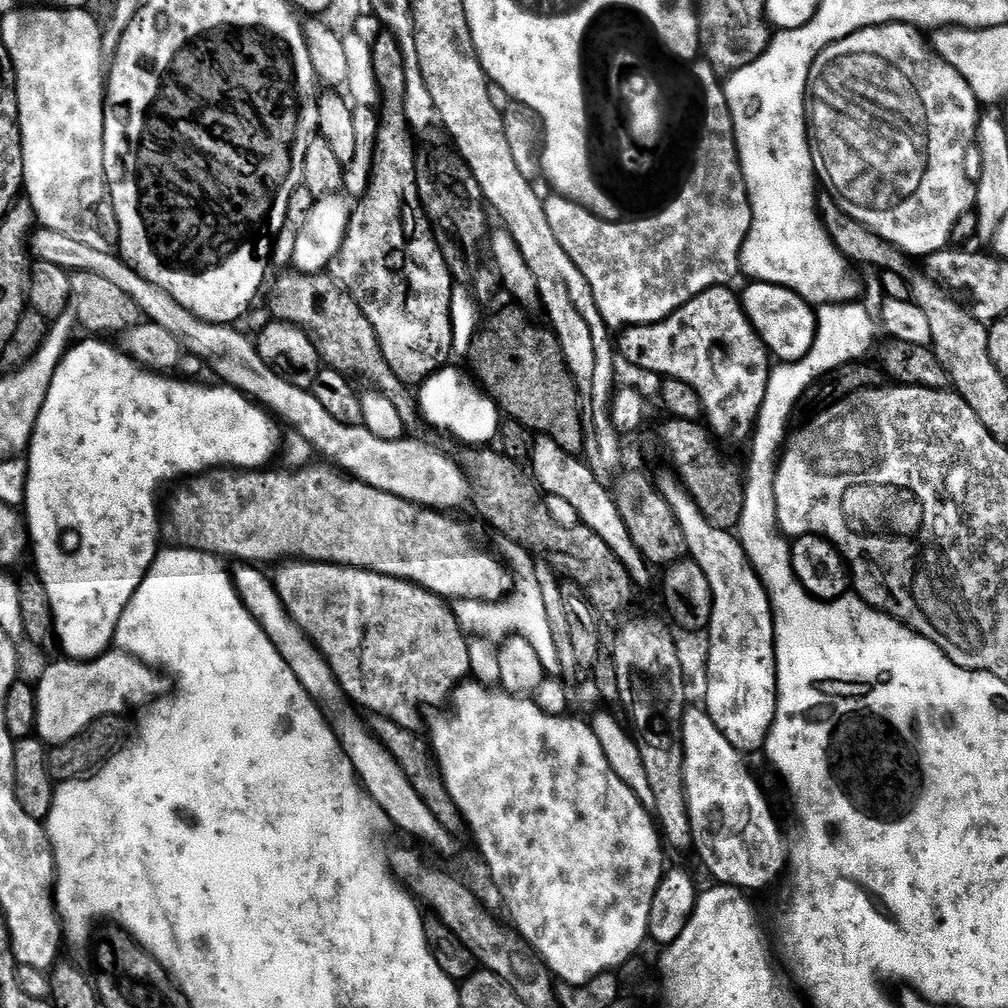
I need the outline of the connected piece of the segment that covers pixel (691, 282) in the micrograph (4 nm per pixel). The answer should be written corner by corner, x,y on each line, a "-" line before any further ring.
724,130
724,134
720,134
726,146
714,146
714,142
700,144
710,146
710,156
696,160
696,172
692,172
684,196
680,196
664,216
656,216
656,220
647,220
641,215
636,220
620,220
615,224
612,220
600,220
604,218
565,196
552,194
544,200
546,222
550,222
554,238
558,238
558,246
562,246
570,262
574,262
582,278
586,278
601,321
609,329
627,330
640,324
662,323
696,295
711,287
731,285
732,279
741,275
740,251
752,225
752,211
736,153
736,139
728,132

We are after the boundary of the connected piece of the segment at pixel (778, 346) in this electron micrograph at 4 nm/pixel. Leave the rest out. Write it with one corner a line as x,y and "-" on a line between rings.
752,282
742,292
744,313
759,334
769,353
777,361
791,362
806,358
807,352
814,345
816,313
813,305
808,304
798,294
777,284

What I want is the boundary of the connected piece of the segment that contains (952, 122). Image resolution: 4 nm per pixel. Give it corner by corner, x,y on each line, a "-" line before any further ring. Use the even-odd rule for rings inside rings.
879,24
873,28
861,27
849,32
846,38
834,42
812,64
808,75
808,94
806,97
806,119
808,121
808,145
814,162
816,179
823,191
836,201
847,216
862,222
871,232
878,234
886,242
900,249
905,256
927,258
935,252
945,251
952,240
952,231
958,218
967,215
976,202
976,186
973,177
968,177
968,151
973,151
976,143
976,127
982,115
982,105
974,90
937,52
933,52
929,41
922,37
921,29
910,24

